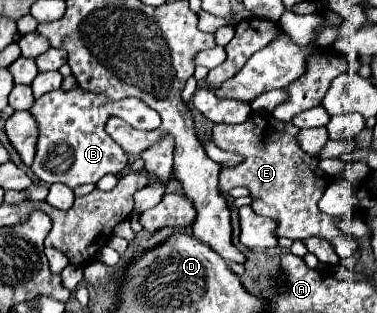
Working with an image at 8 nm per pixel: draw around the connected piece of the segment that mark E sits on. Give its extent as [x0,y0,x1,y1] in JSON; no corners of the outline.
[213,113,359,257]

